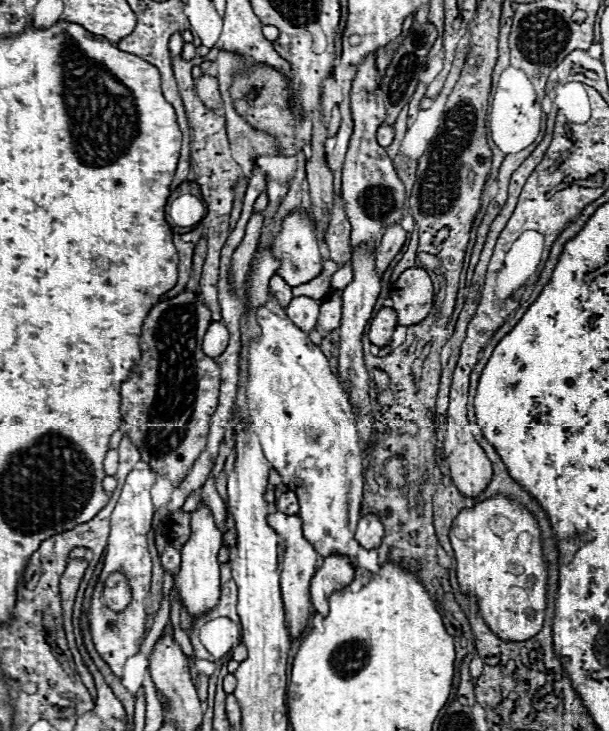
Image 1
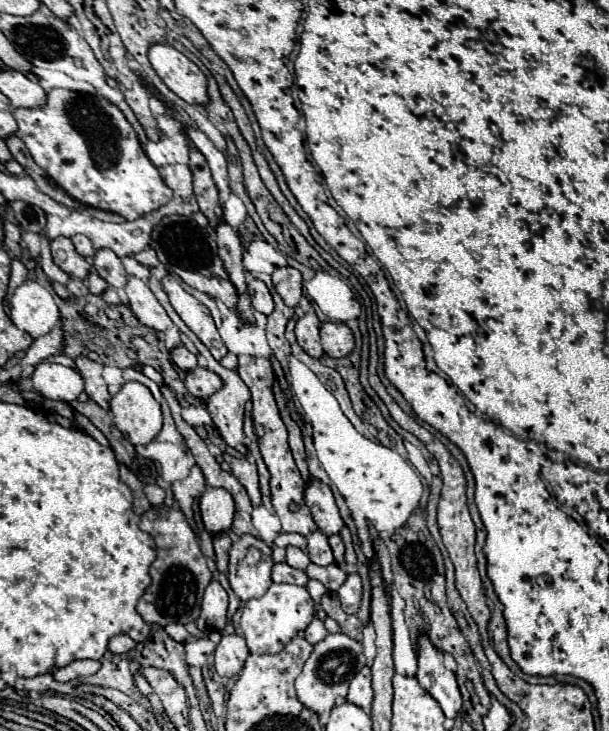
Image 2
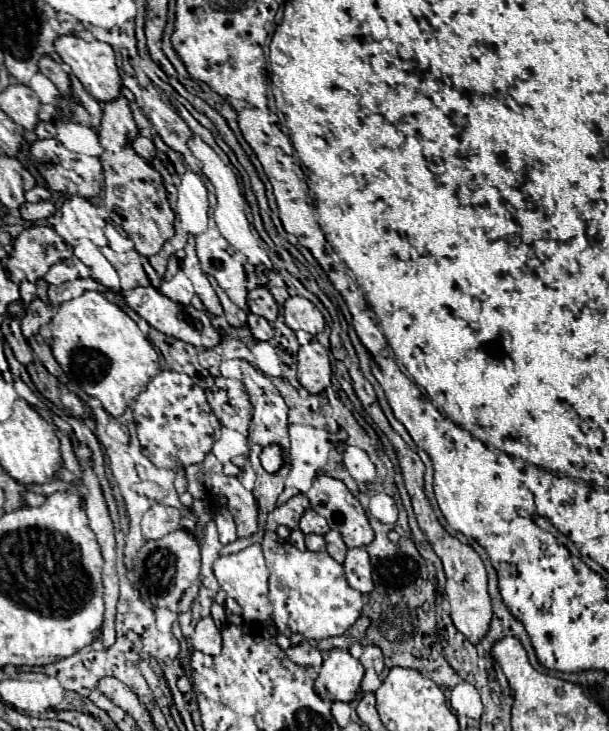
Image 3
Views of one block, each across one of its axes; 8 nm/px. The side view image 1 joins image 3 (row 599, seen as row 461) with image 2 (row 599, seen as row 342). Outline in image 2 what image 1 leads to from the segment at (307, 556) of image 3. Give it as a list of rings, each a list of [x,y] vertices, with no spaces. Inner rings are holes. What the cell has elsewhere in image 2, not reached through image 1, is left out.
[[[272,584],[268,592],[260,598],[252,598],[244,604],[244,614],[240,620],[248,650],[252,654],[278,654],[284,646],[312,622],[316,614],[314,600],[306,586],[296,584]]]

